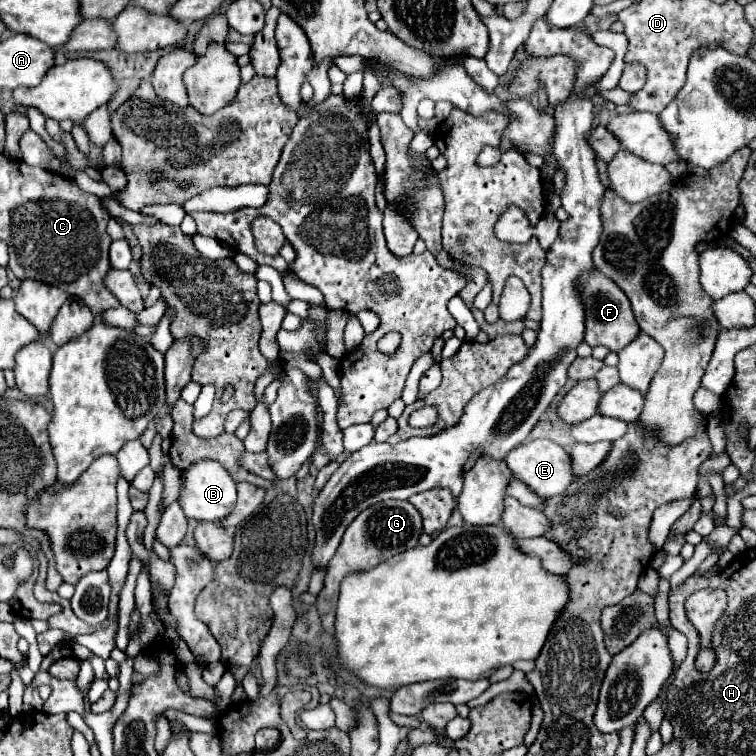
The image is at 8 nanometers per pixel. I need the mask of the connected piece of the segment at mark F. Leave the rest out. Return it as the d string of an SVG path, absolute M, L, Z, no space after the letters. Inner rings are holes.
M593 268L579 278L577 288L585 306L585 342L589 346L605 346L611 352L619 352L639 336L639 324L633 316L631 302L611 278Z

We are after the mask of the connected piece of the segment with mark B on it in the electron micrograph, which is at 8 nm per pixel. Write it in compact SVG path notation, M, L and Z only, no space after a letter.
M199 460L191 464L183 474L185 474L185 482L181 486L179 506L183 508L187 518L219 522L223 516L231 512L231 508L235 506L235 496L237 496L235 482L221 464L215 464L215 460Z

